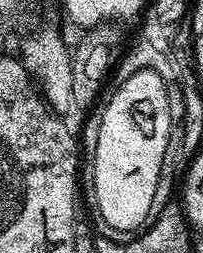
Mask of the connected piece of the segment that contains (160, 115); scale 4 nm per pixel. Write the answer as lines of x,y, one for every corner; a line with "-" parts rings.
141,69
123,85
112,89
111,95
101,112
97,145
91,153
98,202
96,215
107,227
133,234
147,221
164,152
171,148
169,127
175,124
169,109
171,88
158,73

